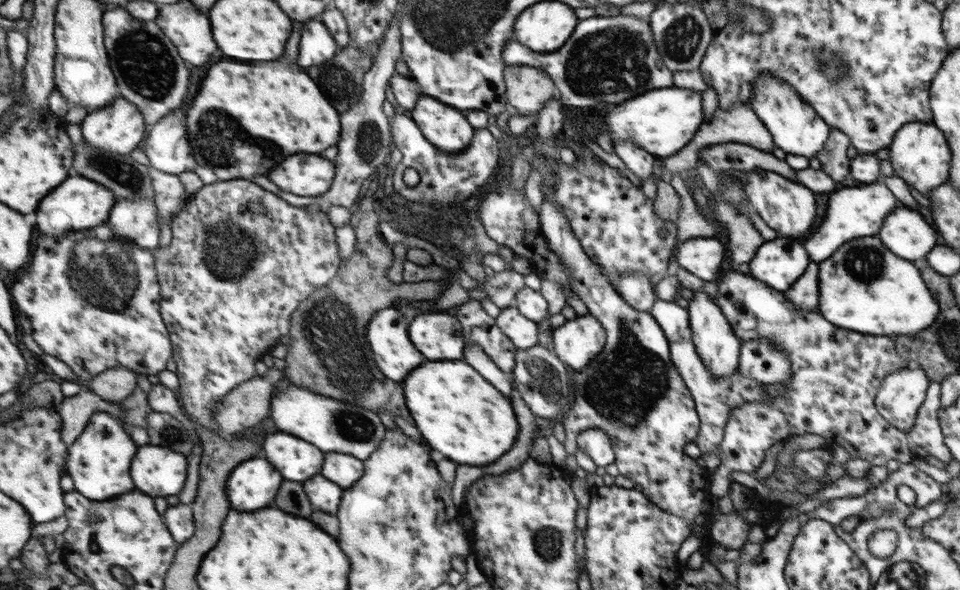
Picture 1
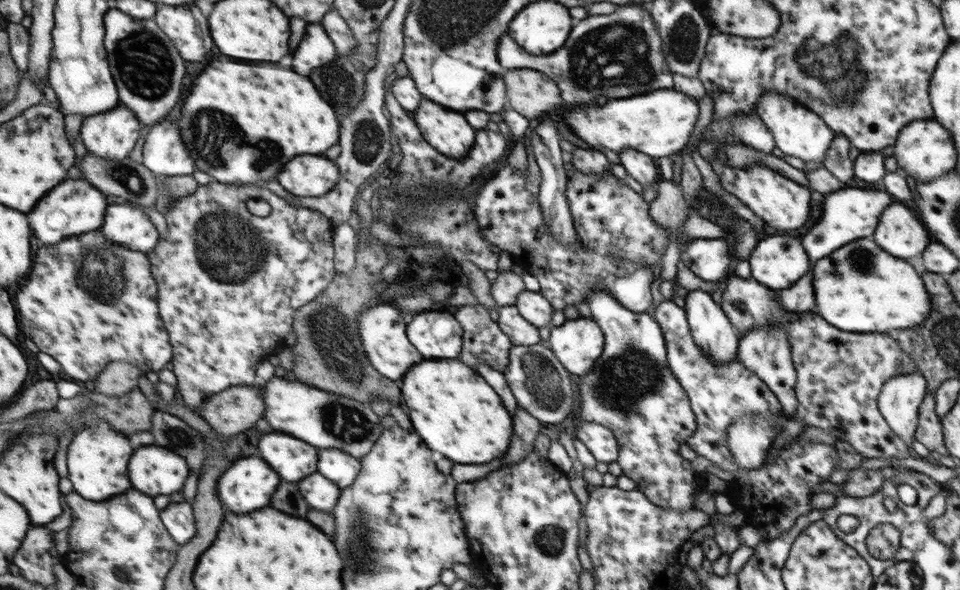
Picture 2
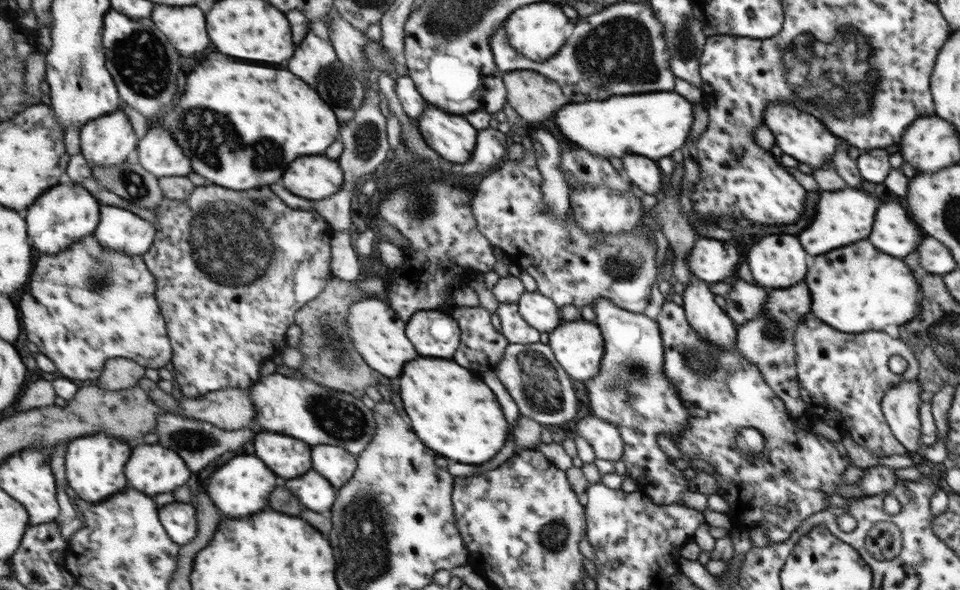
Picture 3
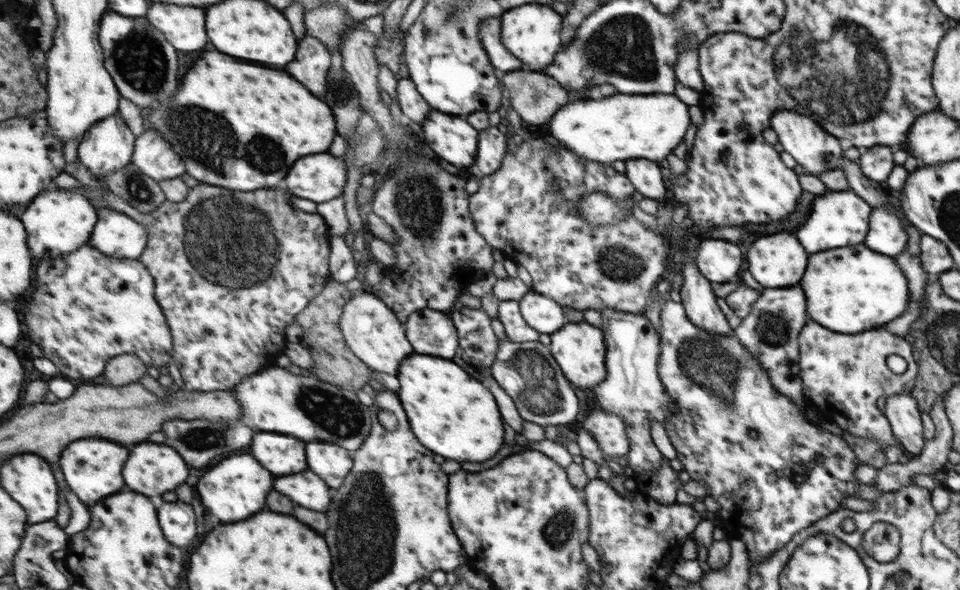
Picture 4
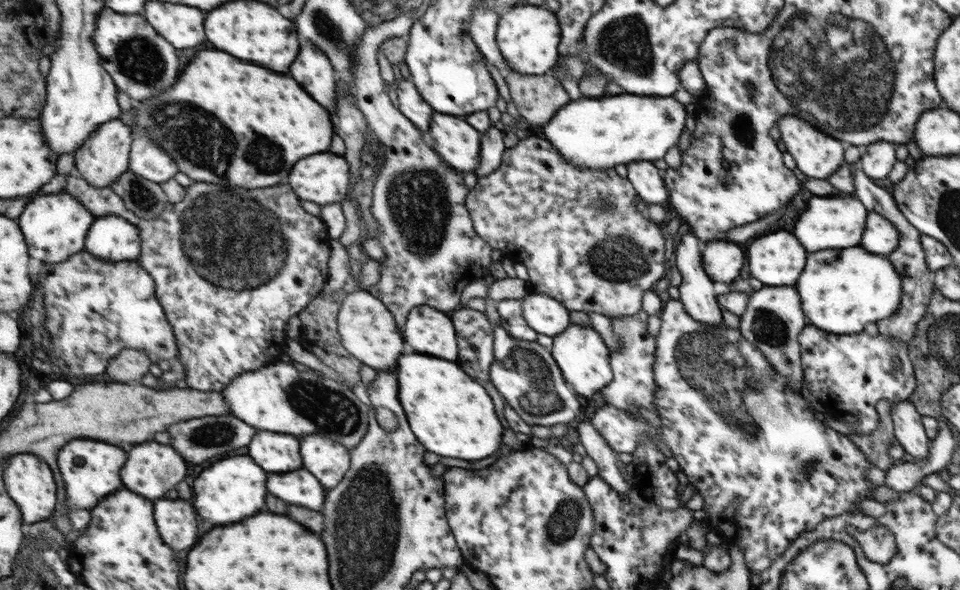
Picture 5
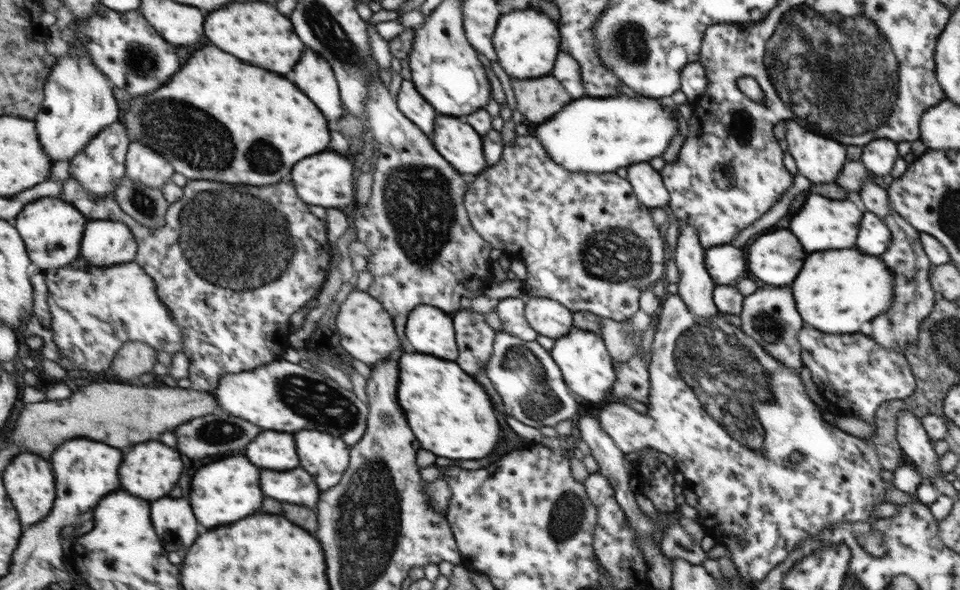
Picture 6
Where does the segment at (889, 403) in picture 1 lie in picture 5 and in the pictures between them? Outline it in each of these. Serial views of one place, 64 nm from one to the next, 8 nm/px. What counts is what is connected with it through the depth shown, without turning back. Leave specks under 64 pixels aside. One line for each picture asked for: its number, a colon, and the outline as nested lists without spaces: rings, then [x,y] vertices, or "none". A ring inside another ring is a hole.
2: [[[921,372],[889,378],[877,396],[877,410],[887,426],[905,444],[911,444],[919,424],[919,410],[927,394],[927,380]]]
3: [[[917,378],[913,382],[901,382],[895,386],[889,386],[887,392],[881,398],[881,414],[887,420],[893,436],[911,450],[911,454],[917,458],[919,456],[919,446],[917,442],[921,440],[921,384],[917,382]]]
4: [[[911,390],[889,396],[885,400],[883,416],[885,420],[889,420],[893,438],[899,442],[901,450],[909,458],[919,456],[925,448],[923,414],[919,412],[919,402],[911,394]]]
5: [[[899,400],[891,404],[893,436],[905,450],[907,460],[925,460],[929,456],[929,436],[923,426],[923,416],[911,402]]]

